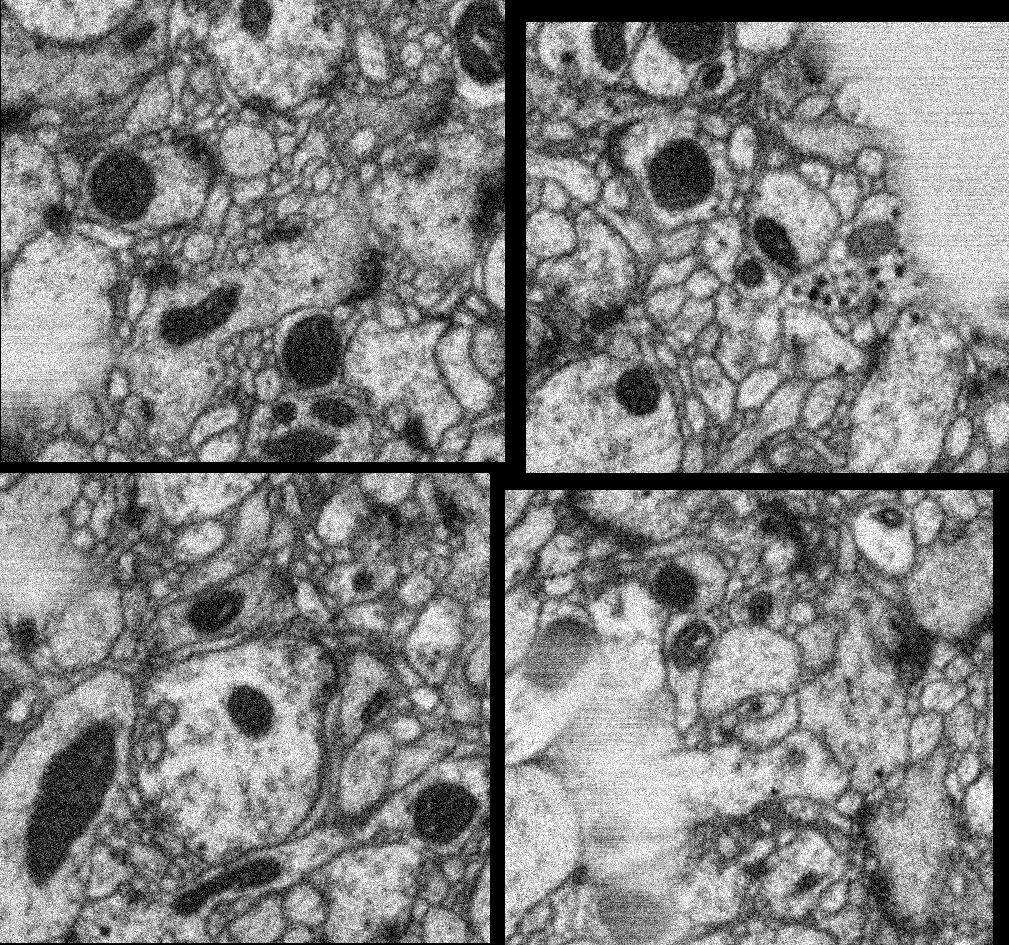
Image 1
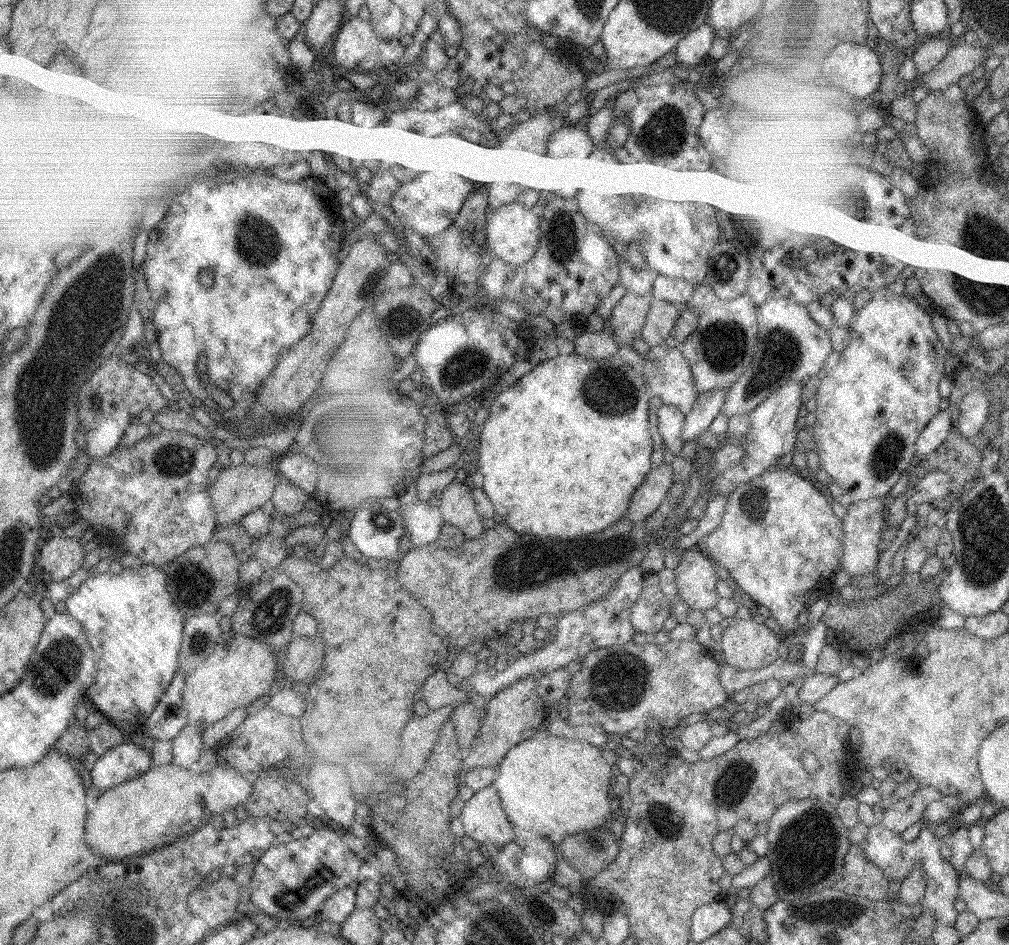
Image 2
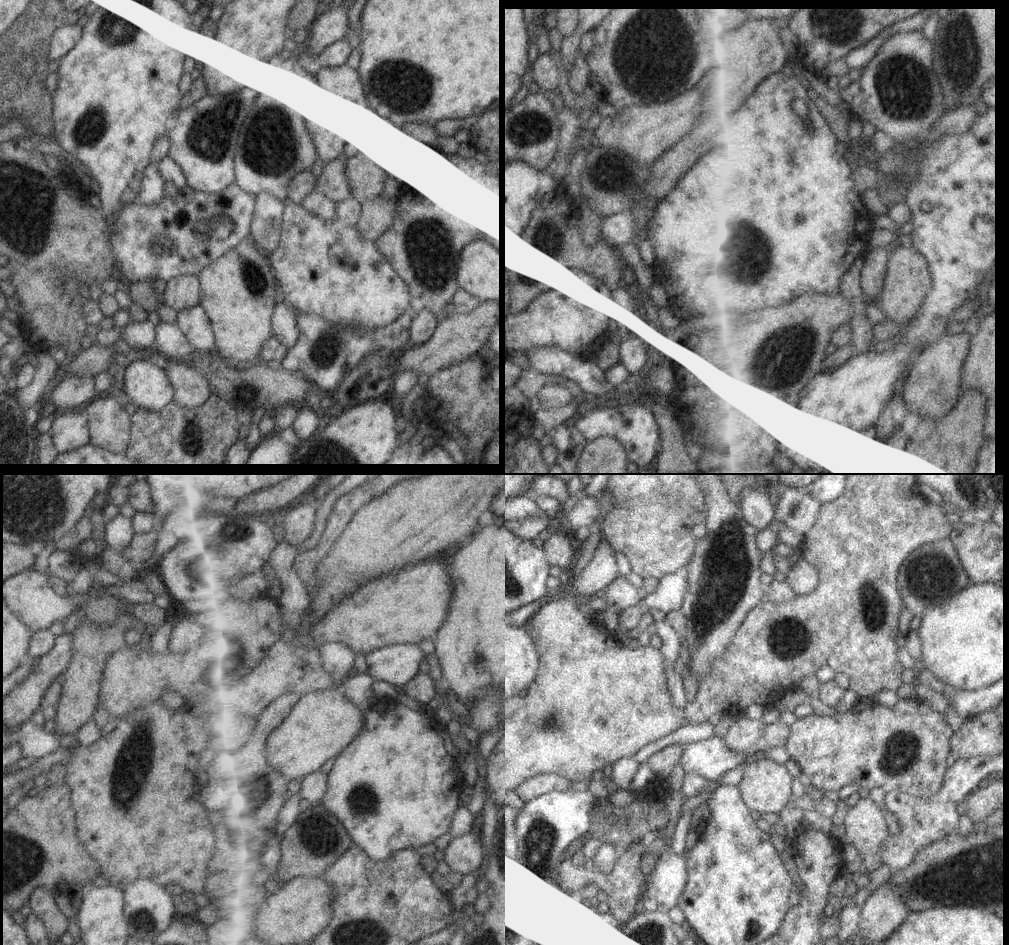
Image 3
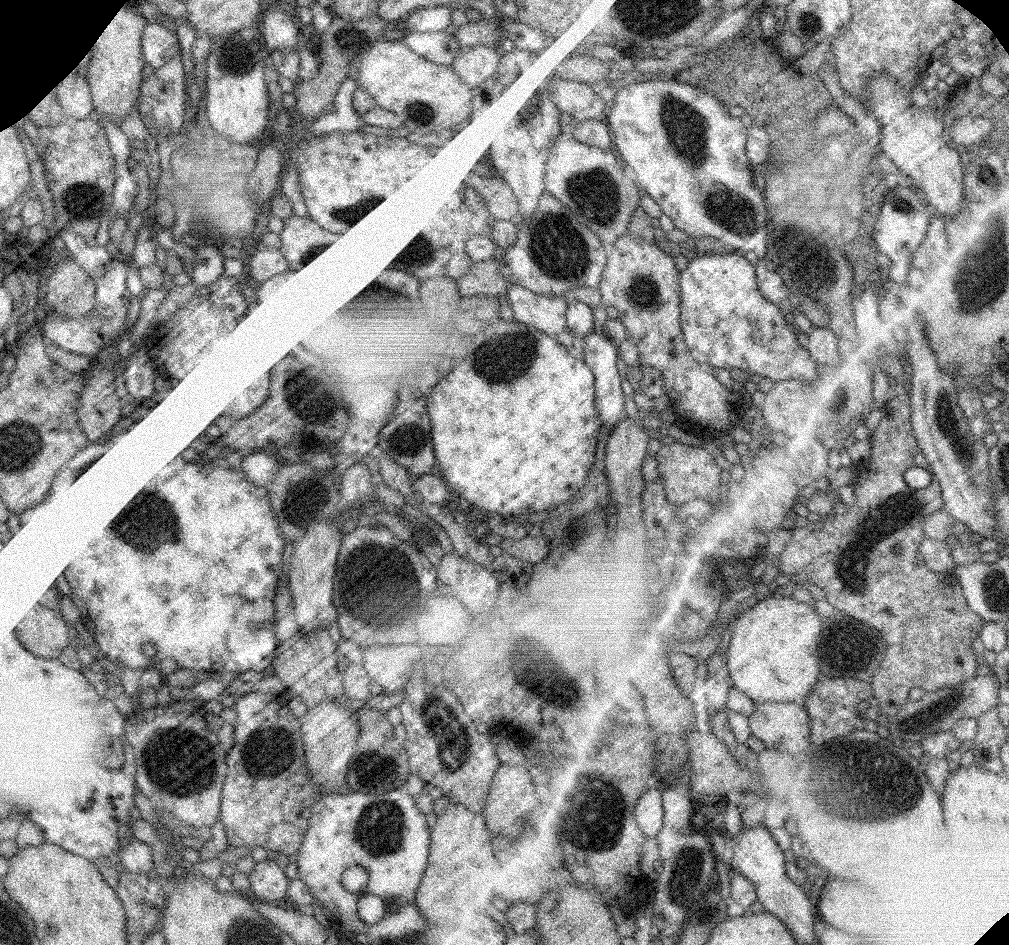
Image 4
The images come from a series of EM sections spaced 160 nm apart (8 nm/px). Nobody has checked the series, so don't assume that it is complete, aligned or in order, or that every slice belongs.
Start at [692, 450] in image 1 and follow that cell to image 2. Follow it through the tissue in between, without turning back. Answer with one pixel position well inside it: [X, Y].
[647, 498]

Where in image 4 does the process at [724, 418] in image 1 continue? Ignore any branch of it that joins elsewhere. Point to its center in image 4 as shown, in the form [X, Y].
[546, 314]

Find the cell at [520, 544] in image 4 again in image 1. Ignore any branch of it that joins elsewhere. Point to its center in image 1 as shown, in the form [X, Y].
[444, 933]

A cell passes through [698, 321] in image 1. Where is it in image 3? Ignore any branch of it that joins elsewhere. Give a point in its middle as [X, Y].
[332, 182]

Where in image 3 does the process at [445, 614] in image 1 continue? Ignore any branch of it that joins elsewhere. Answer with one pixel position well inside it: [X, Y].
[565, 317]

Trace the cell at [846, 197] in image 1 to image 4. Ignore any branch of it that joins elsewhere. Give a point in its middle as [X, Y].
[473, 65]

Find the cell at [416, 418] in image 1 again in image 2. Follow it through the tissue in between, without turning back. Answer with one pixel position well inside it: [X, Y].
[894, 856]

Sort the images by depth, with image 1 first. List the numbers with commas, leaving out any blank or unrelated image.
1, 2, 3, 4

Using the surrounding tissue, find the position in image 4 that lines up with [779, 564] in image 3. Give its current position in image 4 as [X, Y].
[964, 543]

